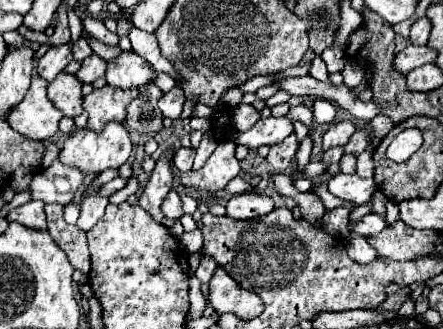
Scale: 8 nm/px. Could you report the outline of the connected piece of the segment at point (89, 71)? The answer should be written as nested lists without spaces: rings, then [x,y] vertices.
[[[92,53],[90,57],[86,57],[86,59],[82,61],[82,67],[80,67],[80,71],[76,73],[76,77],[78,77],[82,83],[94,83],[96,79],[100,79],[100,77],[106,75],[106,65],[108,65],[106,59],[102,59],[102,57],[98,57],[96,53]]]

